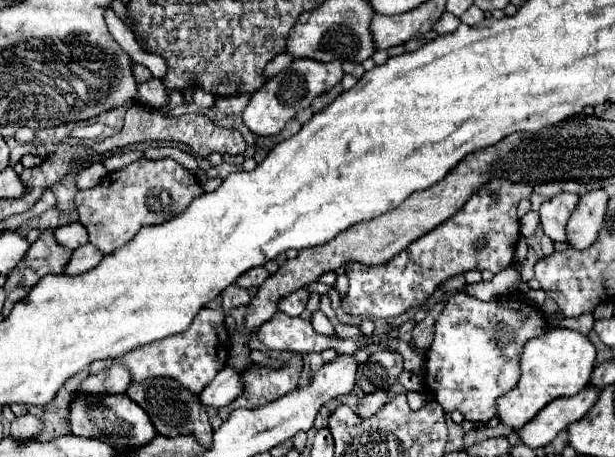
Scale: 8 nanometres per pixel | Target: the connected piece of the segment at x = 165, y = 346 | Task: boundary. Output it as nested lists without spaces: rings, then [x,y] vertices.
[[[203,308],[195,316],[195,320],[187,332],[169,336],[167,340],[157,340],[155,344],[145,344],[143,348],[135,348],[133,352],[127,352],[127,356],[121,356],[115,360],[99,360],[99,362],[91,364],[89,370],[91,370],[91,374],[97,374],[103,368],[121,364],[121,366],[129,368],[133,384],[141,384],[149,378],[173,378],[181,386],[191,390],[193,394],[199,394],[203,390],[203,386],[207,386],[219,374],[219,370],[225,366],[225,360],[229,354],[227,340],[229,340],[229,334],[225,328],[223,312]]]

